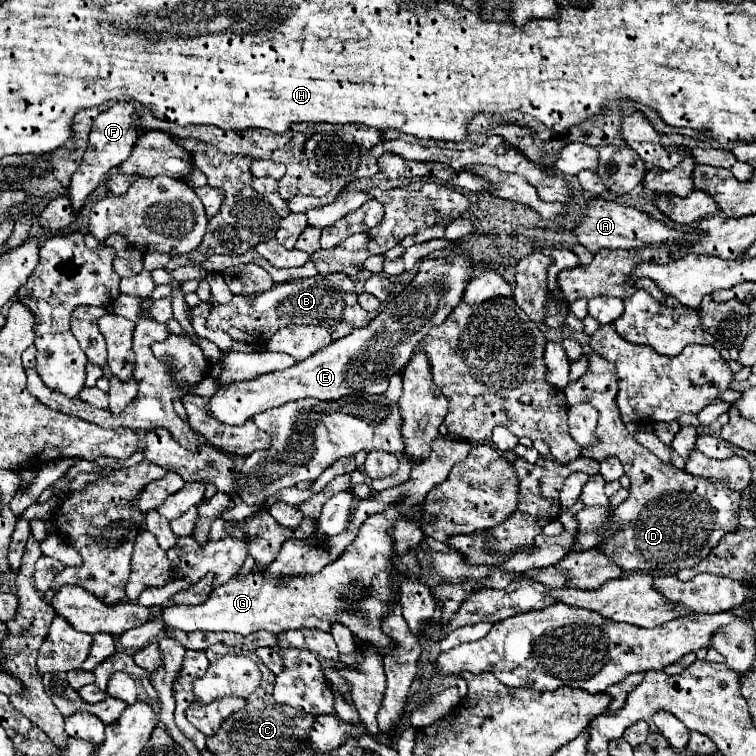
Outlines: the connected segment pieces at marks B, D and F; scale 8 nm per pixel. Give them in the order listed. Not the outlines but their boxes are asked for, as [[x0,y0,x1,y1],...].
[[207,273,371,345],[563,353,739,575],[69,103,141,211]]

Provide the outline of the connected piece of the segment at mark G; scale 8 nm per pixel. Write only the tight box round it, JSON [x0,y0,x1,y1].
[163,505,421,655]

